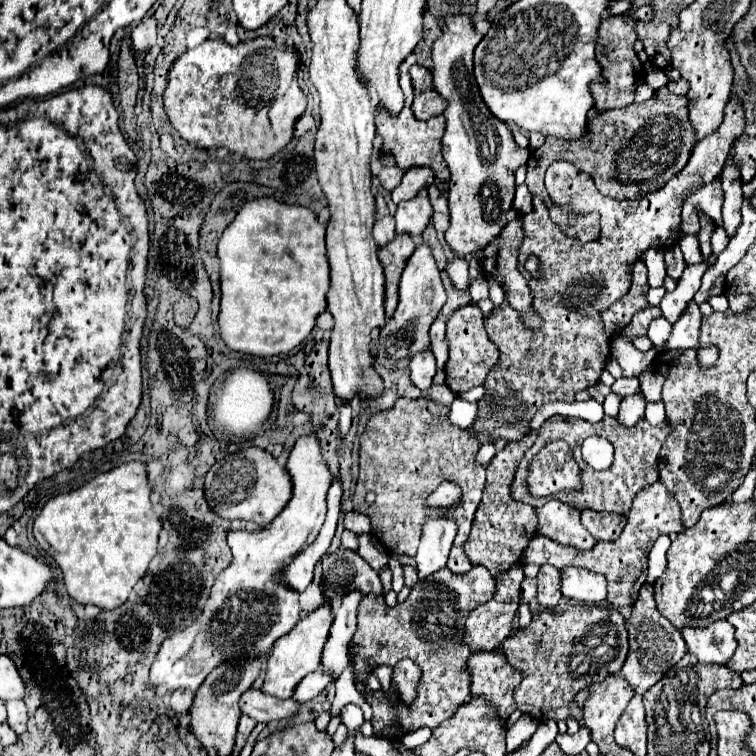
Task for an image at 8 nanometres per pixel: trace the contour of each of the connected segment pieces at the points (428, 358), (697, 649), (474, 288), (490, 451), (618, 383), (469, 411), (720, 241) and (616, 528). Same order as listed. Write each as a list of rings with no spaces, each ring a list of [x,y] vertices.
[[[430,348],[412,358],[410,378],[420,390],[426,390],[432,386],[434,374],[436,374],[436,358],[434,358],[434,352]]]
[[[728,620],[710,624],[708,628],[684,628],[688,652],[694,654],[700,664],[728,664],[732,652],[736,652],[734,628]]]
[[[480,278],[480,280],[472,280],[470,296],[472,296],[474,302],[478,302],[480,298],[488,298],[488,286],[486,286],[486,280],[484,280],[484,278]]]
[[[486,442],[486,444],[482,444],[482,446],[480,446],[480,450],[478,450],[478,454],[476,454],[476,462],[486,466],[486,464],[488,464],[488,462],[494,458],[494,452],[496,452],[496,450],[494,450],[492,442]]]
[[[624,377],[616,379],[611,386],[611,391],[624,397],[635,394],[640,391],[638,379]]]
[[[454,400],[450,406],[448,420],[458,428],[470,428],[476,420],[476,404],[470,404],[464,400]]]
[[[716,226],[716,230],[714,230],[714,234],[712,234],[712,252],[714,254],[720,254],[726,246],[728,246],[728,234],[724,232],[724,228],[722,226]]]
[[[582,512],[582,524],[584,528],[596,538],[596,540],[616,540],[620,532],[624,530],[624,516],[612,514],[612,512]]]

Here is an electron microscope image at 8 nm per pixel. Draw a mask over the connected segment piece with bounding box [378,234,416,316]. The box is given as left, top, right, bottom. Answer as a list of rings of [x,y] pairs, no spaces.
[[[394,236],[394,240],[386,246],[380,248],[380,262],[384,266],[384,276],[386,276],[386,296],[384,296],[384,308],[386,316],[394,314],[394,308],[398,304],[398,280],[404,270],[406,260],[412,256],[416,250],[416,244],[410,236]]]

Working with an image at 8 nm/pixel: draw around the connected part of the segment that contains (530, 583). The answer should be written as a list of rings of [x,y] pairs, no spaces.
[[[524,578],[521,582],[520,597],[529,602],[537,595],[537,579]]]

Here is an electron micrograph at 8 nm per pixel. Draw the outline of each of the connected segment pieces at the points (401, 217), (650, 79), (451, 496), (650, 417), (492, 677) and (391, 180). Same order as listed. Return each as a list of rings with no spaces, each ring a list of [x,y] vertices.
[[[428,190],[418,192],[412,200],[404,200],[396,208],[396,232],[420,236],[432,218],[432,204],[428,198]]]
[[[658,70],[658,72],[648,72],[648,74],[646,74],[646,84],[648,84],[650,88],[658,90],[658,88],[662,88],[662,86],[668,84],[668,78],[666,78],[666,74],[664,74],[662,70]]]
[[[443,482],[428,497],[426,505],[429,507],[438,507],[444,509],[456,508],[462,498],[460,487],[454,483]]]
[[[648,402],[648,404],[646,404],[646,420],[648,420],[650,424],[664,424],[664,420],[666,420],[664,404],[662,404],[662,402],[656,402],[656,404]]]
[[[504,650],[474,652],[468,668],[472,672],[472,696],[486,696],[490,704],[498,706],[500,718],[506,720],[516,710],[514,690],[520,682],[520,672],[504,660]]]
[[[384,158],[382,160],[382,170],[380,170],[378,178],[380,178],[380,182],[382,182],[382,186],[386,190],[394,190],[398,186],[398,182],[402,180],[402,174],[404,172],[396,166],[396,162],[392,158]]]

